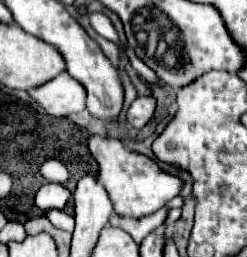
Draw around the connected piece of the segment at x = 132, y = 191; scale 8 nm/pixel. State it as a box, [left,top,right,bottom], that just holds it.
[89,135,183,219]

